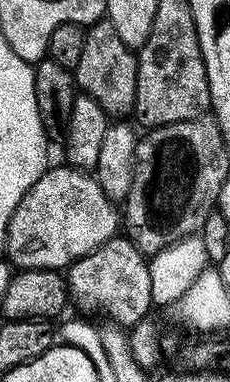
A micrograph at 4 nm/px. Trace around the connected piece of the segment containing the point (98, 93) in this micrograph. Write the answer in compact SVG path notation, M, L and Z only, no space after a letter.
M107 21L88 28L81 52L77 55L75 83L84 94L90 95L111 117L129 117L134 114L135 89L137 88L137 56L119 37L115 25Z

